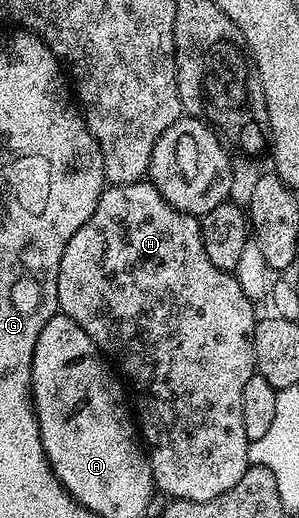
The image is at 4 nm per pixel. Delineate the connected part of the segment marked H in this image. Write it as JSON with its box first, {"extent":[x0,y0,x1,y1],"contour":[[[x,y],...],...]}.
{"extent":[57,179,259,501],"contour":[[[142,179],[142,180],[140,180],[140,181],[136,181],[136,182],[135,182],[135,183],[131,183],[131,184],[130,184],[130,185],[109,185],[109,186],[108,186],[108,187],[106,187],[106,189],[104,189],[104,191],[102,191],[102,192],[101,192],[101,198],[100,198],[100,199],[99,199],[99,203],[98,203],[98,204],[97,204],[97,206],[96,206],[96,207],[95,207],[95,211],[94,211],[94,212],[93,212],[93,214],[92,214],[92,215],[91,215],[91,219],[87,219],[87,223],[83,223],[83,227],[79,227],[79,231],[75,231],[75,235],[71,235],[71,239],[70,239],[70,240],[69,240],[69,242],[68,242],[68,243],[67,243],[67,247],[66,247],[66,248],[65,248],[65,250],[64,250],[64,251],[63,251],[63,259],[62,259],[62,260],[61,260],[61,262],[60,262],[60,263],[59,263],[59,279],[58,279],[58,280],[57,280],[57,308],[58,308],[58,310],[60,310],[60,312],[63,312],[63,313],[65,313],[65,314],[66,314],[66,315],[67,315],[67,316],[69,316],[69,317],[70,317],[70,318],[71,318],[71,320],[73,320],[73,321],[74,321],[74,322],[75,322],[75,323],[76,323],[76,325],[78,325],[78,326],[79,326],[79,327],[83,327],[83,331],[84,331],[84,332],[85,332],[85,333],[86,333],[86,335],[88,335],[88,337],[89,337],[89,338],[90,338],[90,339],[91,339],[91,340],[92,340],[92,341],[93,341],[93,342],[95,342],[95,343],[96,343],[96,345],[97,345],[97,348],[98,348],[98,349],[100,349],[100,350],[101,350],[101,352],[102,352],[102,354],[104,354],[104,356],[105,356],[105,357],[106,357],[106,358],[108,358],[108,360],[109,360],[109,361],[110,361],[110,362],[112,362],[112,364],[113,364],[113,365],[114,365],[114,366],[116,366],[116,368],[117,368],[117,369],[118,369],[118,370],[119,370],[119,373],[120,373],[120,376],[121,376],[121,377],[122,377],[122,378],[124,378],[124,380],[125,380],[125,381],[126,381],[126,382],[127,382],[127,385],[128,385],[128,381],[127,381],[127,380],[129,380],[129,385],[130,385],[130,386],[129,386],[129,385],[128,385],[128,388],[129,388],[129,389],[130,389],[130,390],[131,390],[131,393],[132,393],[132,389],[131,389],[131,388],[133,388],[133,393],[134,393],[134,395],[135,395],[135,396],[137,396],[137,409],[136,409],[136,405],[135,405],[135,417],[136,417],[136,420],[137,420],[137,421],[138,421],[138,422],[139,422],[139,433],[140,433],[140,436],[141,436],[141,437],[142,437],[142,438],[143,438],[143,441],[144,441],[144,444],[145,444],[145,445],[146,445],[146,446],[147,446],[147,456],[148,456],[148,459],[149,459],[149,465],[150,465],[150,466],[151,466],[151,468],[152,468],[152,469],[153,469],[153,483],[154,483],[154,486],[156,486],[156,488],[157,488],[157,489],[158,489],[158,490],[160,490],[160,492],[161,492],[161,489],[162,489],[162,491],[163,491],[163,492],[165,492],[165,493],[166,493],[166,495],[167,495],[167,496],[166,496],[166,498],[169,498],[169,499],[176,499],[176,500],[179,500],[179,501],[210,501],[210,500],[211,500],[211,499],[215,499],[215,495],[223,495],[223,491],[231,491],[231,487],[235,487],[235,483],[239,483],[239,479],[243,479],[243,475],[244,475],[244,474],[245,474],[245,472],[247,472],[247,470],[249,470],[249,467],[250,467],[250,461],[249,461],[249,444],[250,444],[250,442],[249,442],[249,440],[248,440],[248,439],[247,439],[247,430],[246,430],[246,429],[245,429],[245,428],[244,428],[244,427],[243,427],[243,387],[244,387],[244,385],[246,385],[246,384],[247,384],[247,379],[251,379],[251,375],[252,375],[252,374],[253,374],[253,372],[255,372],[255,366],[254,366],[254,364],[253,364],[253,336],[254,336],[254,335],[255,335],[255,327],[256,327],[256,326],[257,326],[257,322],[258,322],[258,320],[259,320],[259,313],[256,313],[256,311],[255,311],[255,310],[253,310],[253,309],[256,309],[256,308],[255,308],[255,305],[254,305],[254,302],[251,302],[251,301],[249,301],[249,300],[248,300],[248,299],[247,299],[247,295],[243,295],[243,287],[239,287],[239,283],[238,283],[238,282],[237,282],[237,278],[236,278],[236,276],[234,276],[234,274],[233,274],[233,273],[225,273],[225,272],[224,272],[224,271],[222,271],[222,270],[221,270],[221,269],[220,269],[220,268],[219,268],[219,267],[215,267],[215,266],[214,266],[214,265],[213,265],[213,264],[212,264],[212,263],[211,263],[211,259],[207,259],[207,251],[203,251],[203,243],[202,243],[202,242],[201,242],[201,222],[200,222],[200,220],[198,220],[198,218],[197,218],[197,217],[196,217],[196,216],[193,216],[193,215],[191,215],[191,214],[187,214],[187,213],[184,213],[184,212],[183,212],[183,211],[181,211],[181,210],[177,210],[177,209],[176,209],[176,208],[175,208],[175,207],[173,207],[173,206],[172,206],[172,205],[171,205],[171,203],[169,203],[169,202],[168,202],[168,201],[167,201],[167,199],[165,199],[165,198],[164,198],[164,197],[163,197],[163,195],[161,195],[161,194],[160,194],[160,192],[159,192],[159,190],[157,190],[157,189],[156,189],[156,187],[155,187],[155,186],[154,186],[154,185],[153,185],[153,184],[152,184],[152,183],[150,183],[150,182],[149,182],[149,181],[148,181],[148,180],[145,180],[145,179]]]}

